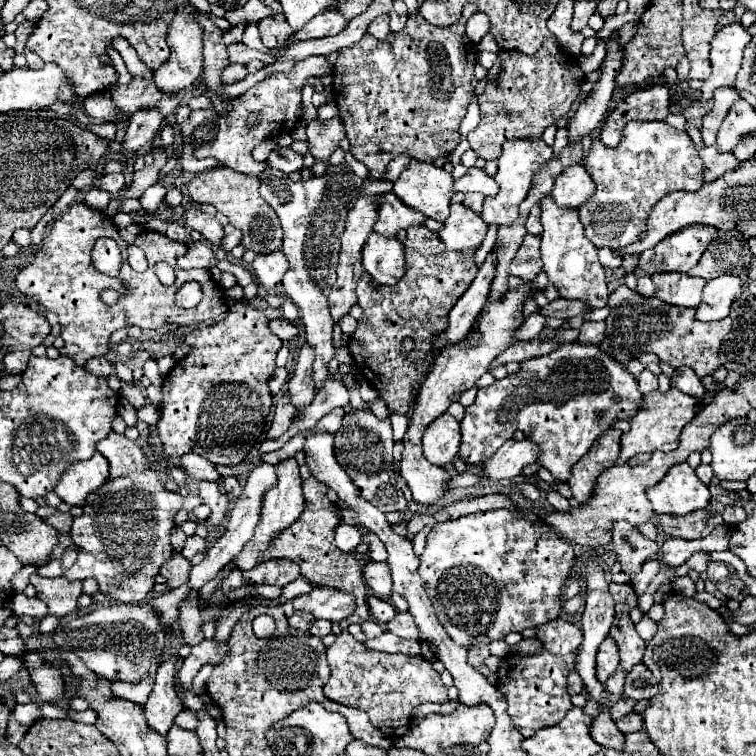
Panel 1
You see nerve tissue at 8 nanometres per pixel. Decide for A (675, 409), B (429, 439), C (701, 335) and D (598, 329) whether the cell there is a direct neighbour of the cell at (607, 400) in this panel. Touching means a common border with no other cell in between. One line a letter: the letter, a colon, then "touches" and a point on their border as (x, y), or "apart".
A: touches (641, 408)
B: touches (460, 439)
C: touches (611, 356)
D: touches (587, 343)

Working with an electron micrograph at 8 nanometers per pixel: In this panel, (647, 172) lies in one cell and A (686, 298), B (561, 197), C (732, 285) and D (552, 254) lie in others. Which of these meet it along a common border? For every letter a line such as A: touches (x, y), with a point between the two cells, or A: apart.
A: apart
B: touches (593, 183)
C: apart
D: touches (583, 231)

